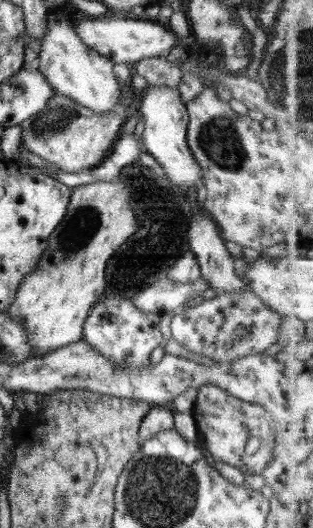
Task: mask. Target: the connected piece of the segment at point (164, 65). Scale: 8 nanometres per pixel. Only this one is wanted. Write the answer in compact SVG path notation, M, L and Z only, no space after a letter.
M153 56L143 58L133 67L133 73L137 73L146 79L150 86L169 86L175 88L181 82L183 71L178 66L172 65L165 56Z

